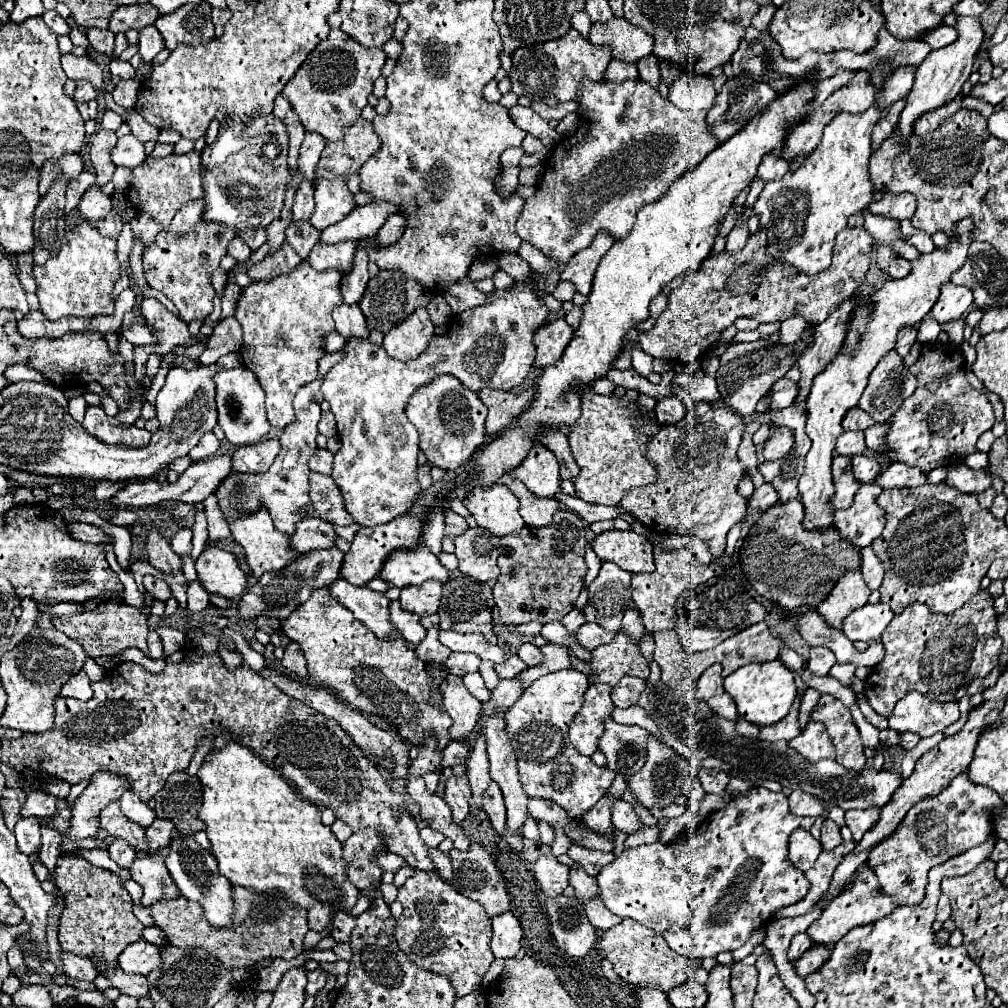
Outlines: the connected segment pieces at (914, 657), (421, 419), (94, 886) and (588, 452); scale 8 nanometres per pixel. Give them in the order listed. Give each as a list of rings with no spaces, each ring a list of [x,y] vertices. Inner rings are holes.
[[[980,591],[952,615],[936,615],[924,603],[912,603],[908,609],[904,609],[904,613],[894,615],[894,619],[882,633],[882,643],[886,647],[886,655],[880,661],[880,665],[872,669],[868,681],[864,683],[864,695],[868,697],[870,707],[878,715],[888,717],[894,705],[908,691],[920,691],[922,695],[934,701],[958,701],[960,697],[966,695],[966,689],[972,683],[972,679],[986,677],[998,665],[998,655],[1002,651],[1002,637],[996,633],[994,599],[990,597],[988,591]]]
[[[438,375],[428,385],[418,387],[406,405],[406,415],[418,429],[420,449],[426,453],[426,459],[446,471],[454,471],[468,463],[472,453],[482,445],[486,437],[484,403],[474,391],[466,389],[452,375]]]
[[[64,853],[56,867],[56,887],[66,893],[66,907],[60,917],[60,945],[66,953],[116,965],[116,957],[142,937],[144,925],[134,917],[132,897],[116,873]]]
[[[590,383],[580,389],[580,399],[582,399],[582,413],[576,419],[576,423],[570,427],[570,433],[568,433],[572,455],[576,459],[576,465],[580,467],[578,477],[574,477],[574,481],[572,481],[574,487],[576,487],[574,495],[584,499],[586,503],[594,503],[594,505],[618,505],[622,501],[622,497],[626,497],[626,493],[632,487],[642,487],[642,485],[656,483],[658,481],[656,465],[652,461],[648,461],[648,457],[646,457],[650,439],[660,431],[660,425],[656,423],[656,417],[650,415],[646,423],[640,423],[640,419],[648,411],[642,411],[638,407],[638,401],[630,401],[626,395],[624,397],[598,395],[592,389]]]

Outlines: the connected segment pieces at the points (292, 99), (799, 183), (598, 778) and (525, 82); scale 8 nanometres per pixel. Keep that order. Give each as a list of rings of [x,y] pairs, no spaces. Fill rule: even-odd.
[[[330,29],[328,37],[316,45],[308,61],[304,61],[292,81],[288,81],[282,95],[298,113],[306,131],[318,133],[326,141],[342,141],[344,129],[360,117],[362,107],[368,103],[366,97],[372,93],[372,85],[380,77],[384,61],[386,53],[382,49],[362,47],[344,31]]]
[[[878,67],[870,73],[872,85],[876,85],[876,99],[864,113],[838,113],[826,127],[820,145],[802,161],[796,171],[788,171],[778,181],[768,181],[754,213],[760,215],[760,223],[768,227],[768,255],[794,265],[802,273],[820,273],[832,263],[834,239],[840,229],[846,227],[848,217],[866,209],[874,199],[874,187],[868,177],[868,159],[872,155],[872,129],[880,119],[878,93],[886,83],[886,73],[894,73],[894,67]]]
[[[574,669],[548,673],[536,679],[506,711],[506,733],[510,735],[518,757],[520,783],[526,795],[554,801],[568,817],[582,817],[590,811],[616,777],[608,767],[598,767],[590,757],[580,755],[568,741],[570,723],[584,703],[586,689],[586,675]]]
[[[570,29],[564,37],[536,43],[532,47],[518,47],[512,53],[512,71],[508,73],[512,81],[512,91],[516,95],[526,95],[530,101],[542,101],[550,107],[574,101],[578,93],[580,77],[586,75],[594,81],[604,79],[604,69],[612,59],[612,47],[610,45],[592,45],[588,39],[584,39],[576,29]]]

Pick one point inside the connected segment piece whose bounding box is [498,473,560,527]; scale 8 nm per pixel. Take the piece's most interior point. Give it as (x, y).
(537, 511)

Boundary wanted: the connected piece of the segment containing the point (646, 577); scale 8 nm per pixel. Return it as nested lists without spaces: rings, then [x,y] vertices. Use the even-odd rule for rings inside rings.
[[[656,545],[654,547],[654,565],[656,565],[656,569],[652,573],[638,573],[638,575],[632,575],[632,579],[630,579],[632,601],[636,603],[638,611],[642,613],[644,627],[650,633],[674,629],[674,625],[676,625],[674,603],[676,603],[678,595],[682,591],[692,589],[692,587],[708,581],[710,577],[714,577],[714,565],[702,565],[698,561],[698,557],[688,547],[674,549],[674,551],[664,551]]]

